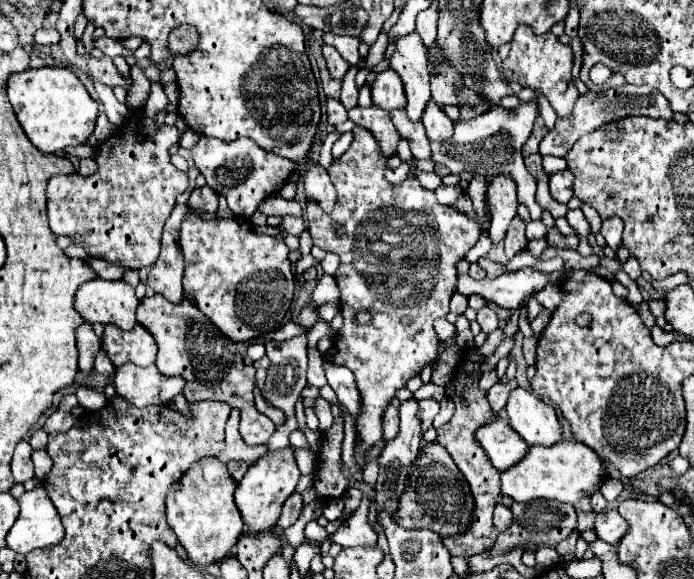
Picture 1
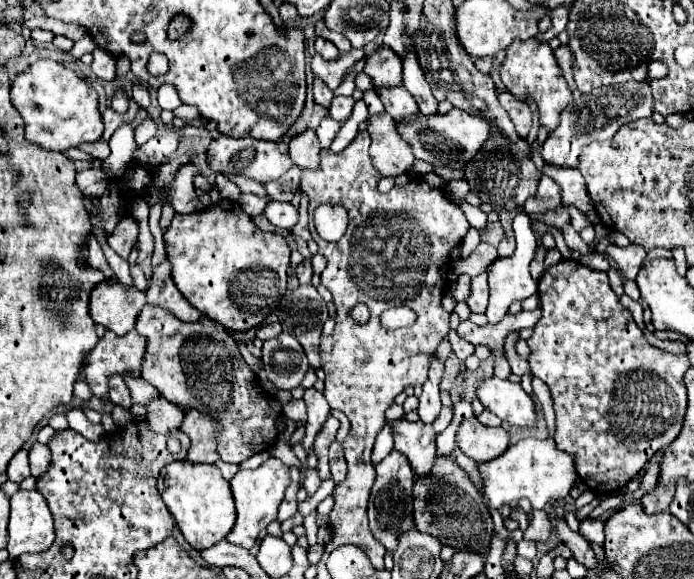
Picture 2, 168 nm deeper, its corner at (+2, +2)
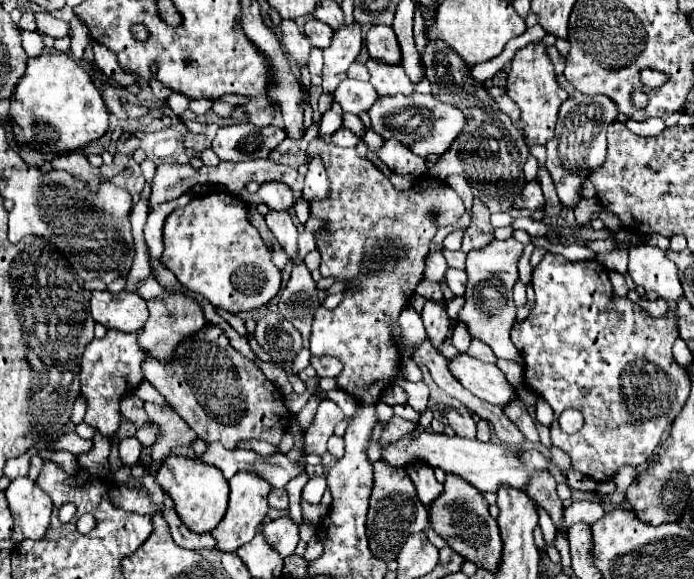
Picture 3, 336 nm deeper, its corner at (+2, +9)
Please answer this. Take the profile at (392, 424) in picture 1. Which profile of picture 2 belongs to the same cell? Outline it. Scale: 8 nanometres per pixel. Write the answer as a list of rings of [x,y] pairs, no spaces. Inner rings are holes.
[[[406,419],[388,421],[394,435],[394,449],[404,453],[416,475],[428,475],[436,457],[434,429],[422,421],[408,423]]]

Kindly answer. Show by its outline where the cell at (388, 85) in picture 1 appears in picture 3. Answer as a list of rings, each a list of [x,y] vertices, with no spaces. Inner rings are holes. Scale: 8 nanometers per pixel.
[[[372,26],[366,32],[366,48],[368,54],[384,64],[400,64],[398,40],[394,38],[394,30],[390,26]]]

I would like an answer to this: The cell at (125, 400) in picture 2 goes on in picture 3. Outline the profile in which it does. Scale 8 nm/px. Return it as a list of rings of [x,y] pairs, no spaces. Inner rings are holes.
[[[130,394],[130,396],[126,396],[124,400],[122,400],[122,404],[120,404],[120,410],[122,410],[122,416],[126,418],[126,420],[130,420],[136,428],[144,428],[144,426],[148,426],[152,420],[148,418],[148,414],[144,412],[144,406],[142,406],[144,402],[140,400],[140,398],[136,398],[134,394]]]

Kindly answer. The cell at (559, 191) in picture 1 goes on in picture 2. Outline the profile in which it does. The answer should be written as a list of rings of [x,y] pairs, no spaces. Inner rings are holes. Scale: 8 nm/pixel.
[[[542,175],[540,183],[538,183],[538,193],[536,193],[534,201],[536,201],[538,213],[556,209],[562,203],[562,189],[558,187],[558,183],[554,179]]]

